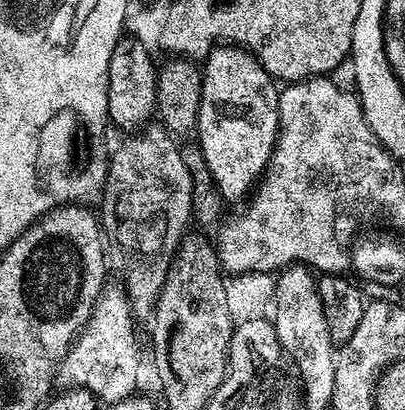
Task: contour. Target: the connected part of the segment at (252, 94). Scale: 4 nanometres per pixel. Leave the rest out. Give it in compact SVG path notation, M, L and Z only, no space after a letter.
M218 45L203 60L200 84L202 101L196 122L200 135L198 146L206 157L220 196L229 204L236 203L259 184L276 148L276 135L280 131L278 83L249 51Z

